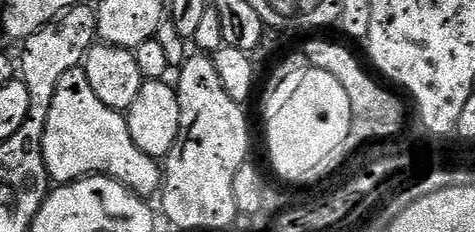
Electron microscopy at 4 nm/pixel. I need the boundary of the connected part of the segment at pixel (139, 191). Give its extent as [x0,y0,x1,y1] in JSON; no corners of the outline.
[44,66,164,198]

